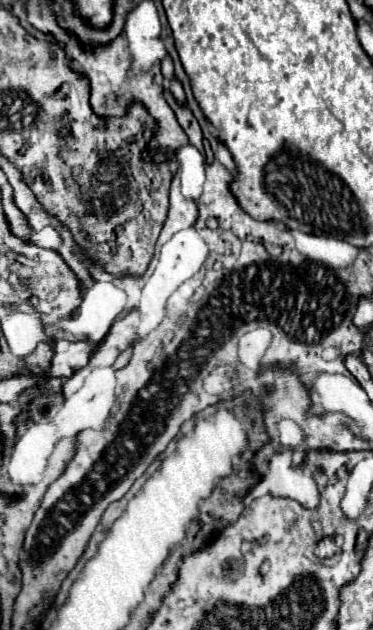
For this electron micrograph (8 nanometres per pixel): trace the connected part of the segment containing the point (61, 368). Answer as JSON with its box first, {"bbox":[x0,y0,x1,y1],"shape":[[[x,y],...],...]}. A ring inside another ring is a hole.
{"bbox":[51,339,97,377],"shape":[[[85,339],[85,341],[59,341],[57,349],[55,349],[55,357],[51,363],[51,377],[69,377],[75,371],[79,371],[81,367],[85,367],[91,359],[91,355],[97,351],[97,343]]]}

